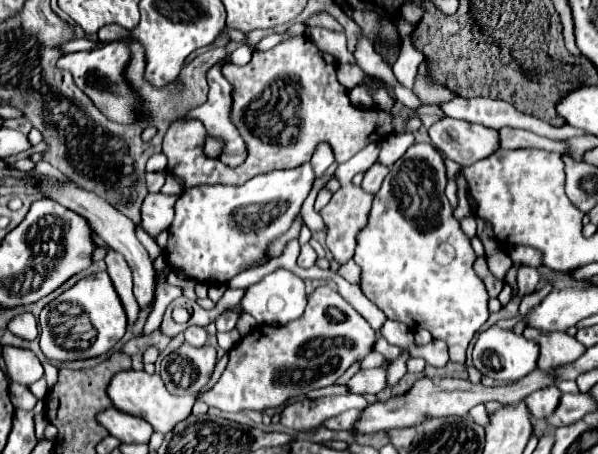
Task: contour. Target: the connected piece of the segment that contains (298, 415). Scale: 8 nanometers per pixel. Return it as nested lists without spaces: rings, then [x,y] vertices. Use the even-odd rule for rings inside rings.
[[[361,395],[299,399],[283,407],[281,425],[293,431],[305,431],[305,429],[319,427],[325,419],[331,419],[347,409],[365,409],[365,407],[367,407],[367,401]]]

